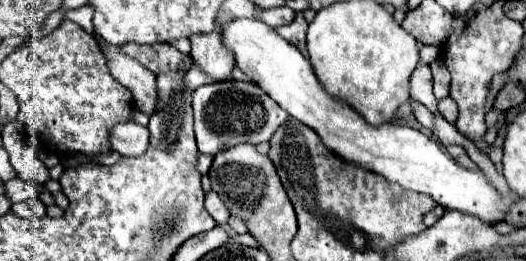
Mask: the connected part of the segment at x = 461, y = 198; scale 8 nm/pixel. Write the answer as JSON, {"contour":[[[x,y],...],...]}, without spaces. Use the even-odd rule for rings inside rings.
{"contour":[[[257,17],[229,19],[221,23],[221,37],[223,45],[233,53],[235,65],[291,117],[315,129],[327,149],[331,149],[335,155],[341,155],[345,161],[357,167],[379,173],[387,181],[399,183],[403,189],[427,193],[443,207],[475,215],[487,223],[505,219],[509,203],[481,171],[473,173],[457,165],[455,159],[451,159],[437,145],[437,141],[417,129],[395,123],[385,123],[379,127],[369,125],[357,111],[339,99],[333,99],[323,89],[309,61],[299,53],[299,49],[295,49],[295,45],[279,37],[273,27],[265,25]]]}

